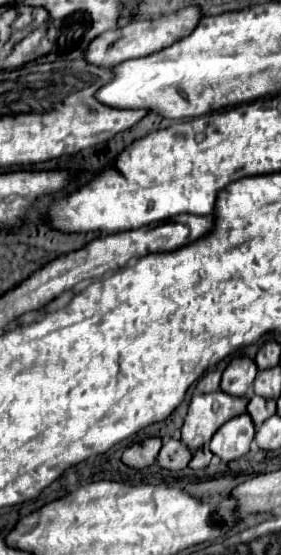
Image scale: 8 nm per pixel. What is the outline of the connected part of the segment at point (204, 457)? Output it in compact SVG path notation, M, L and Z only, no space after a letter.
M208 447L194 451L194 457L190 461L190 469L204 469L204 467L208 467L210 459L212 459L212 451Z

